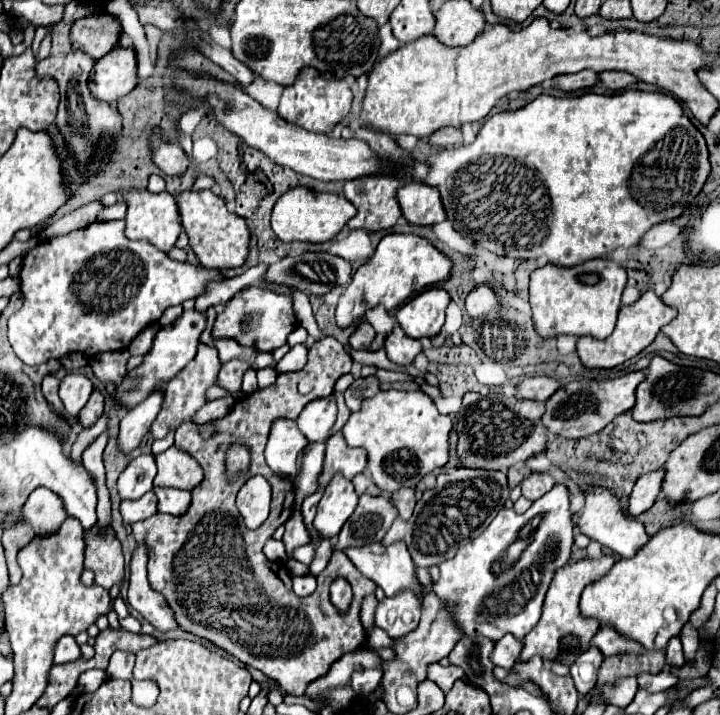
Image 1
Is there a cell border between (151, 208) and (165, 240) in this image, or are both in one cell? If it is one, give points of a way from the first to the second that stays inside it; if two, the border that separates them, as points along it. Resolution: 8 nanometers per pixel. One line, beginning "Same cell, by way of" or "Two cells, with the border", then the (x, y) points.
Same cell, by way of (155, 223)

